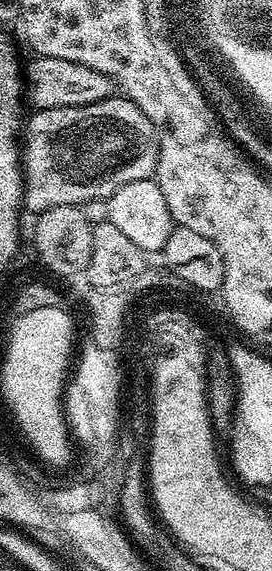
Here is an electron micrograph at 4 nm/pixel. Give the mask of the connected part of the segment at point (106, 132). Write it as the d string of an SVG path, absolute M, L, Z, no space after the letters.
M115 95L84 107L60 107L35 110L27 118L20 149L23 165L23 204L31 214L51 207L81 206L84 202L109 200L120 187L139 179L153 178L158 168L159 131L134 101Z

